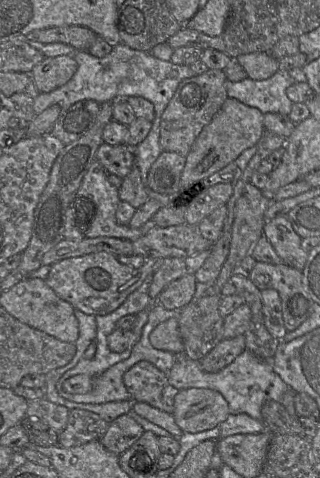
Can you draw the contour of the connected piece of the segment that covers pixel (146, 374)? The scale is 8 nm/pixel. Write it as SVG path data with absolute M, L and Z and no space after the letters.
M140 361L127 370L123 382L132 401L147 403L167 413L174 410L178 389L173 387L165 373L148 361Z

